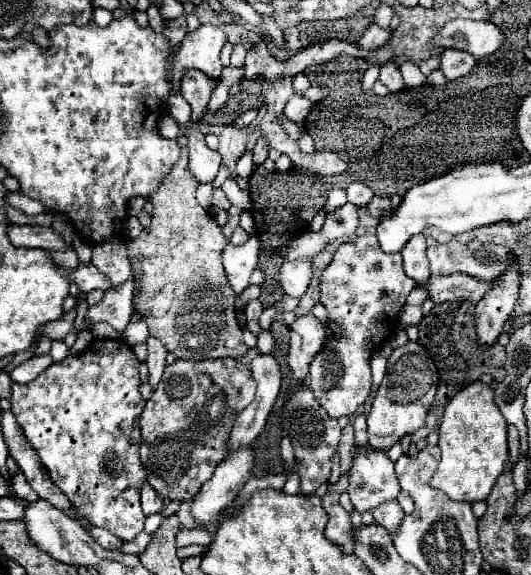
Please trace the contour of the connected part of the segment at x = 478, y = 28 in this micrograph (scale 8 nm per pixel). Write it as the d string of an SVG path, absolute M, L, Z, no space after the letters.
M454 19L448 21L436 39L436 45L442 49L462 49L482 59L498 51L504 43L504 33L492 21L472 21L472 19Z

